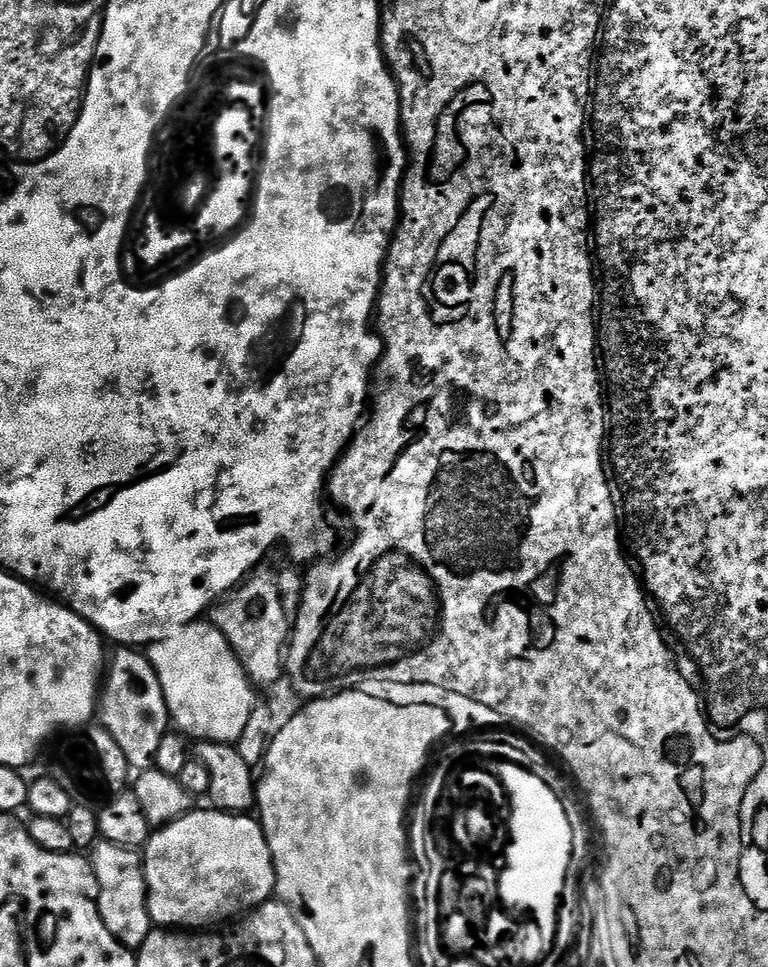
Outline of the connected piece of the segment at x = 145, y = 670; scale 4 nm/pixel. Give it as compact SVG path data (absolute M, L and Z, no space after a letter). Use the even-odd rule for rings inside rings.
M124 646L113 656L111 653L100 689L98 720L107 732L114 734L114 742L122 746L129 769L137 773L155 769L158 746L170 731L170 717L162 682L143 651Z

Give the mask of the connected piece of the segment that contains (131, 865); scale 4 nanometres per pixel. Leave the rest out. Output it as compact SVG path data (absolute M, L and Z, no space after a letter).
M100 838L90 848L90 859L94 874L98 878L98 906L106 930L110 930L110 934L114 934L114 938L118 938L118 942L122 942L128 948L139 949L140 944L146 942L146 938L154 930L148 913L148 883L144 877L144 862L141 853L130 848L114 846L114 842Z

